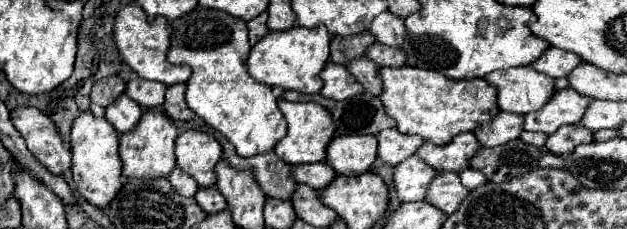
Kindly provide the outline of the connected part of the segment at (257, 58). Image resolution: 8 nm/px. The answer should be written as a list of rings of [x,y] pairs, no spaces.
[[[292,26],[290,30],[284,32],[268,32],[250,50],[250,56],[246,60],[248,74],[252,74],[258,82],[268,84],[272,88],[316,94],[322,88],[322,80],[318,74],[328,60],[330,54],[328,44],[330,44],[330,32],[324,26],[316,28]]]

